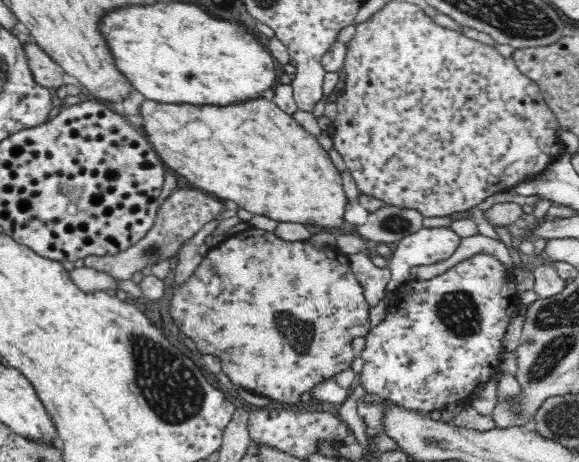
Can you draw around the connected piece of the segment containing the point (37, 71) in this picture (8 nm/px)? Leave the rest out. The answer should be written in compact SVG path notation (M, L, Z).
M24 42L25 55L34 80L40 85L60 86L65 83L65 70L35 42Z

